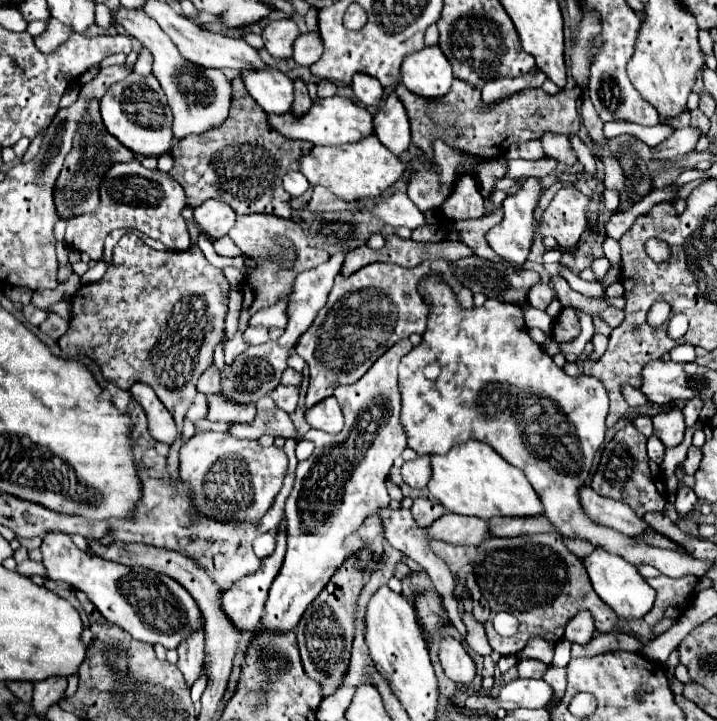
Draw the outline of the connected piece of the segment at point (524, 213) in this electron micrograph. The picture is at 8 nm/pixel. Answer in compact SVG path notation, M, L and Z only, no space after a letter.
M531 177L523 183L521 191L507 197L505 203L503 203L503 209L505 209L505 217L499 225L495 225L487 235L485 235L485 241L487 245L503 259L505 265L509 267L521 267L525 261L527 261L527 253L529 253L529 247L531 247L531 241L533 241L533 235L535 235L535 209L537 209L537 203L539 203L539 195L541 195L541 185L539 185L539 179L537 177Z

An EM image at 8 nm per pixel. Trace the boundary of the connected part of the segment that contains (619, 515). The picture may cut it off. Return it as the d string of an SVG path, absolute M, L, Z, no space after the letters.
M591 487L581 489L581 505L585 513L591 517L591 521L611 527L629 537L643 535L651 529L641 517L633 513L633 509L627 503L615 501L611 497L601 497Z

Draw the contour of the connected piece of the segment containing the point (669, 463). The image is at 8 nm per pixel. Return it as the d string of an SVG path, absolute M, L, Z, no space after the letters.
M697 421L693 427L687 429L685 439L683 439L681 445L671 447L671 449L665 451L665 459L663 459L663 463L661 463L661 469L663 469L665 475L667 475L667 473L673 473L675 467L687 457L687 449L689 449L689 445L691 445L691 437L693 437L693 433L695 433L697 429L701 429L701 421Z

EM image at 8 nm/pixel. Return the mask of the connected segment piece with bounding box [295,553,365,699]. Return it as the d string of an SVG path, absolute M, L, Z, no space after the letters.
M355 553L345 559L341 569L335 571L325 589L305 609L299 625L295 627L303 669L313 681L321 685L323 699L333 695L343 685L343 677L347 675L349 669L351 645L355 637L355 607L361 587L365 585L365 573L361 569L355 569L355 561L357 561Z

